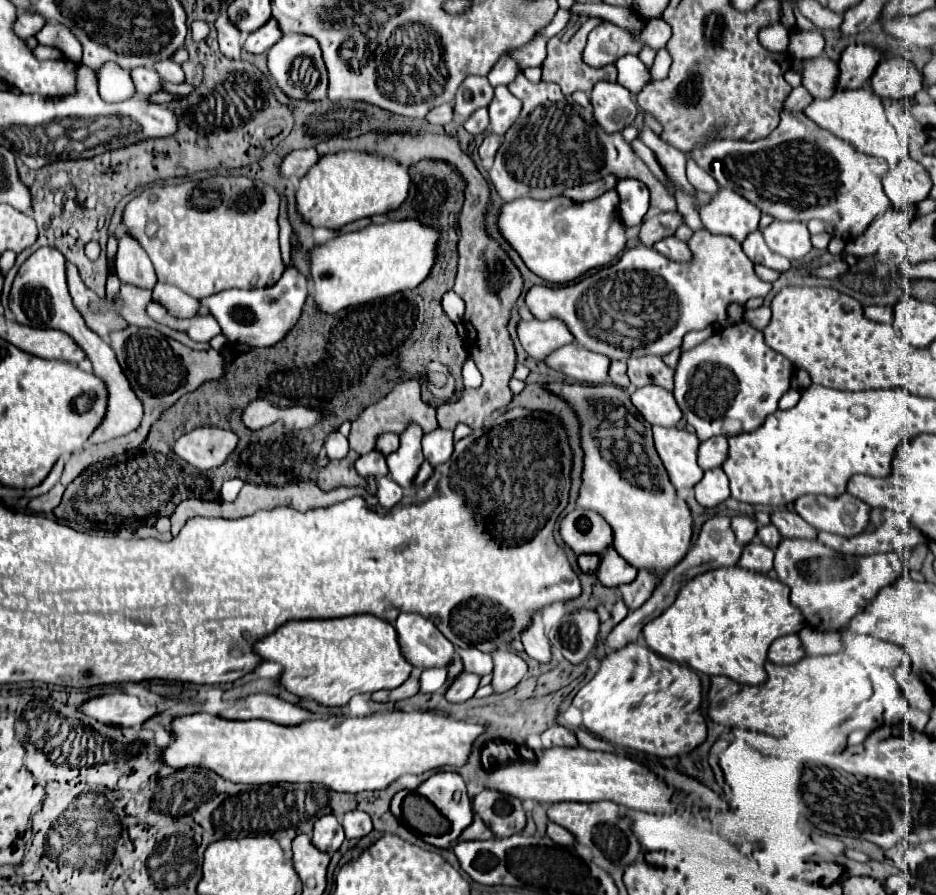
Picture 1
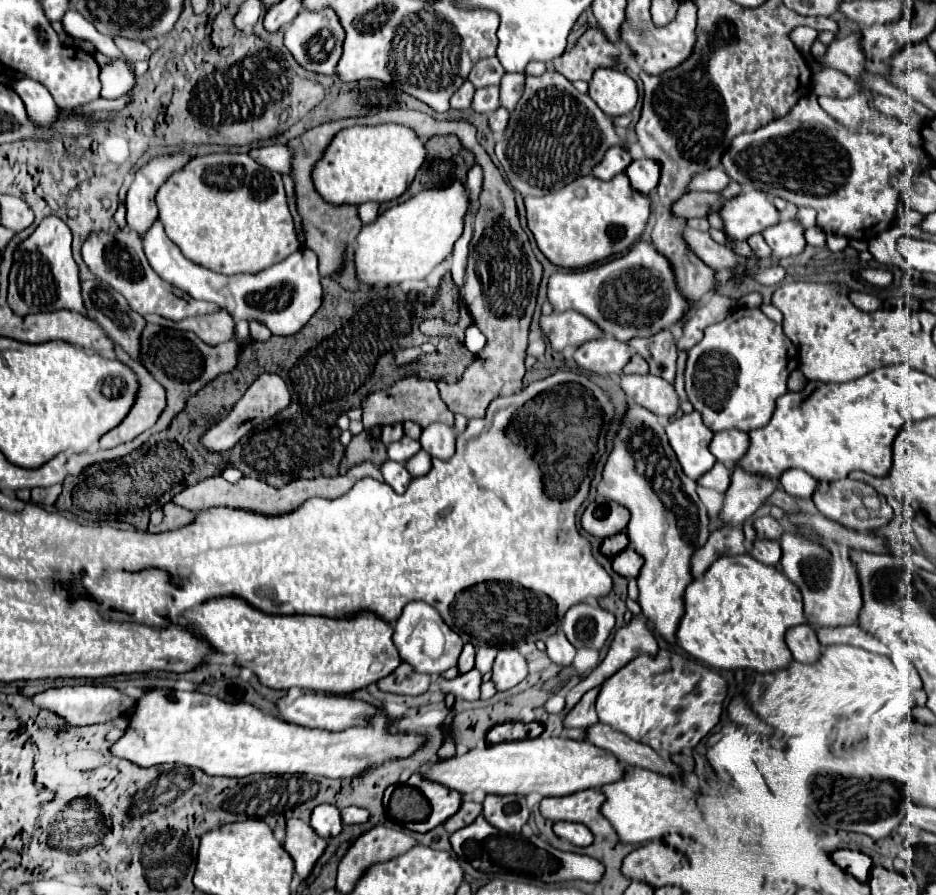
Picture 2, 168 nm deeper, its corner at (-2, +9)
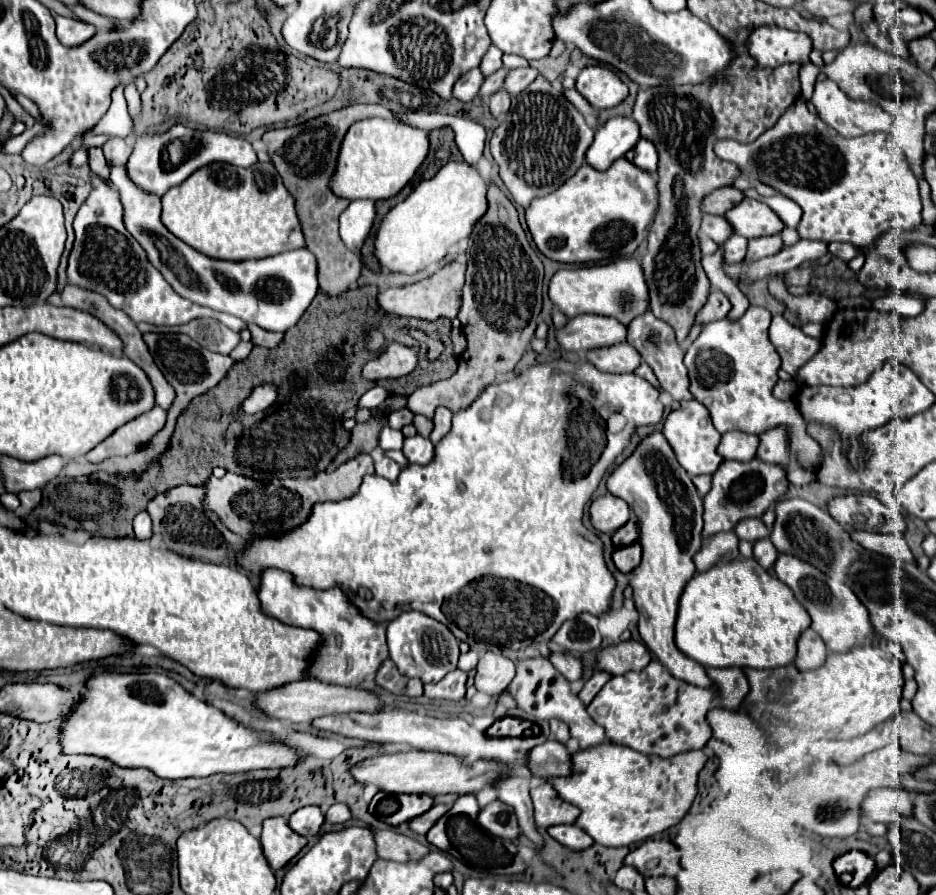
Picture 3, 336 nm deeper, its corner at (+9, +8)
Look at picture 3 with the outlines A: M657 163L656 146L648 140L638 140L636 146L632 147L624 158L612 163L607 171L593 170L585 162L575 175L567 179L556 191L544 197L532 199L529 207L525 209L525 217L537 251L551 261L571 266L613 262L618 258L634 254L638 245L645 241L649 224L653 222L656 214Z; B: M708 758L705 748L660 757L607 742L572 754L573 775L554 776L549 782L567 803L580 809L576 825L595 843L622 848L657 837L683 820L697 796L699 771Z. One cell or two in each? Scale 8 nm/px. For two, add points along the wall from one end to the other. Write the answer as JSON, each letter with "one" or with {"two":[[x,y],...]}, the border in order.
{"A":{"two":[[622,158],[625,158],[639,169],[646,170],[654,175]]},"B":"one"}

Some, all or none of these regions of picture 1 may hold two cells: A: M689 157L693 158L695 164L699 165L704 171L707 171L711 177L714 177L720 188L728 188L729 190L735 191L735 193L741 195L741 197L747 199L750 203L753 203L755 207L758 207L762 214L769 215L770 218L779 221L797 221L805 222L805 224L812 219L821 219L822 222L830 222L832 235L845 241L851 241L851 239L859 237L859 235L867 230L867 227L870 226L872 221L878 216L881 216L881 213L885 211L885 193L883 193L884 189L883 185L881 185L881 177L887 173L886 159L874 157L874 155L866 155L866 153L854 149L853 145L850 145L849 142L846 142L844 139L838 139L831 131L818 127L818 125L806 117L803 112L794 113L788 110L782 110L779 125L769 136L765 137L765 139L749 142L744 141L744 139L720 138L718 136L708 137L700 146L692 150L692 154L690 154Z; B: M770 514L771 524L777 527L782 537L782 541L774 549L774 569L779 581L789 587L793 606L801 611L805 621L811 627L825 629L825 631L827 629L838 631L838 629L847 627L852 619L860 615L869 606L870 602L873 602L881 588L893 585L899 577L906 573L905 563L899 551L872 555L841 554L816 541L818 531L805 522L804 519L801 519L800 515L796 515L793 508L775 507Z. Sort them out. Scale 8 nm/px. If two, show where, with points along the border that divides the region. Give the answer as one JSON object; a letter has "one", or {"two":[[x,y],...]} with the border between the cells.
{"A":"one","B":{"two":[[782,539],[798,537],[815,540]]}}

